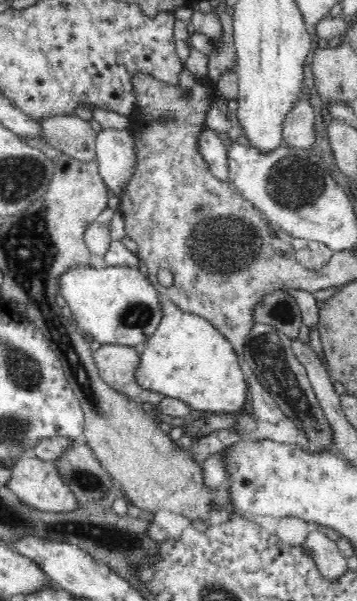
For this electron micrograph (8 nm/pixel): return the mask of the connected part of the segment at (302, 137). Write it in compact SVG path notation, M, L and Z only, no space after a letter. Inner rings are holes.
M307 99L296 100L282 124L282 137L289 147L311 149L315 144L315 113Z

